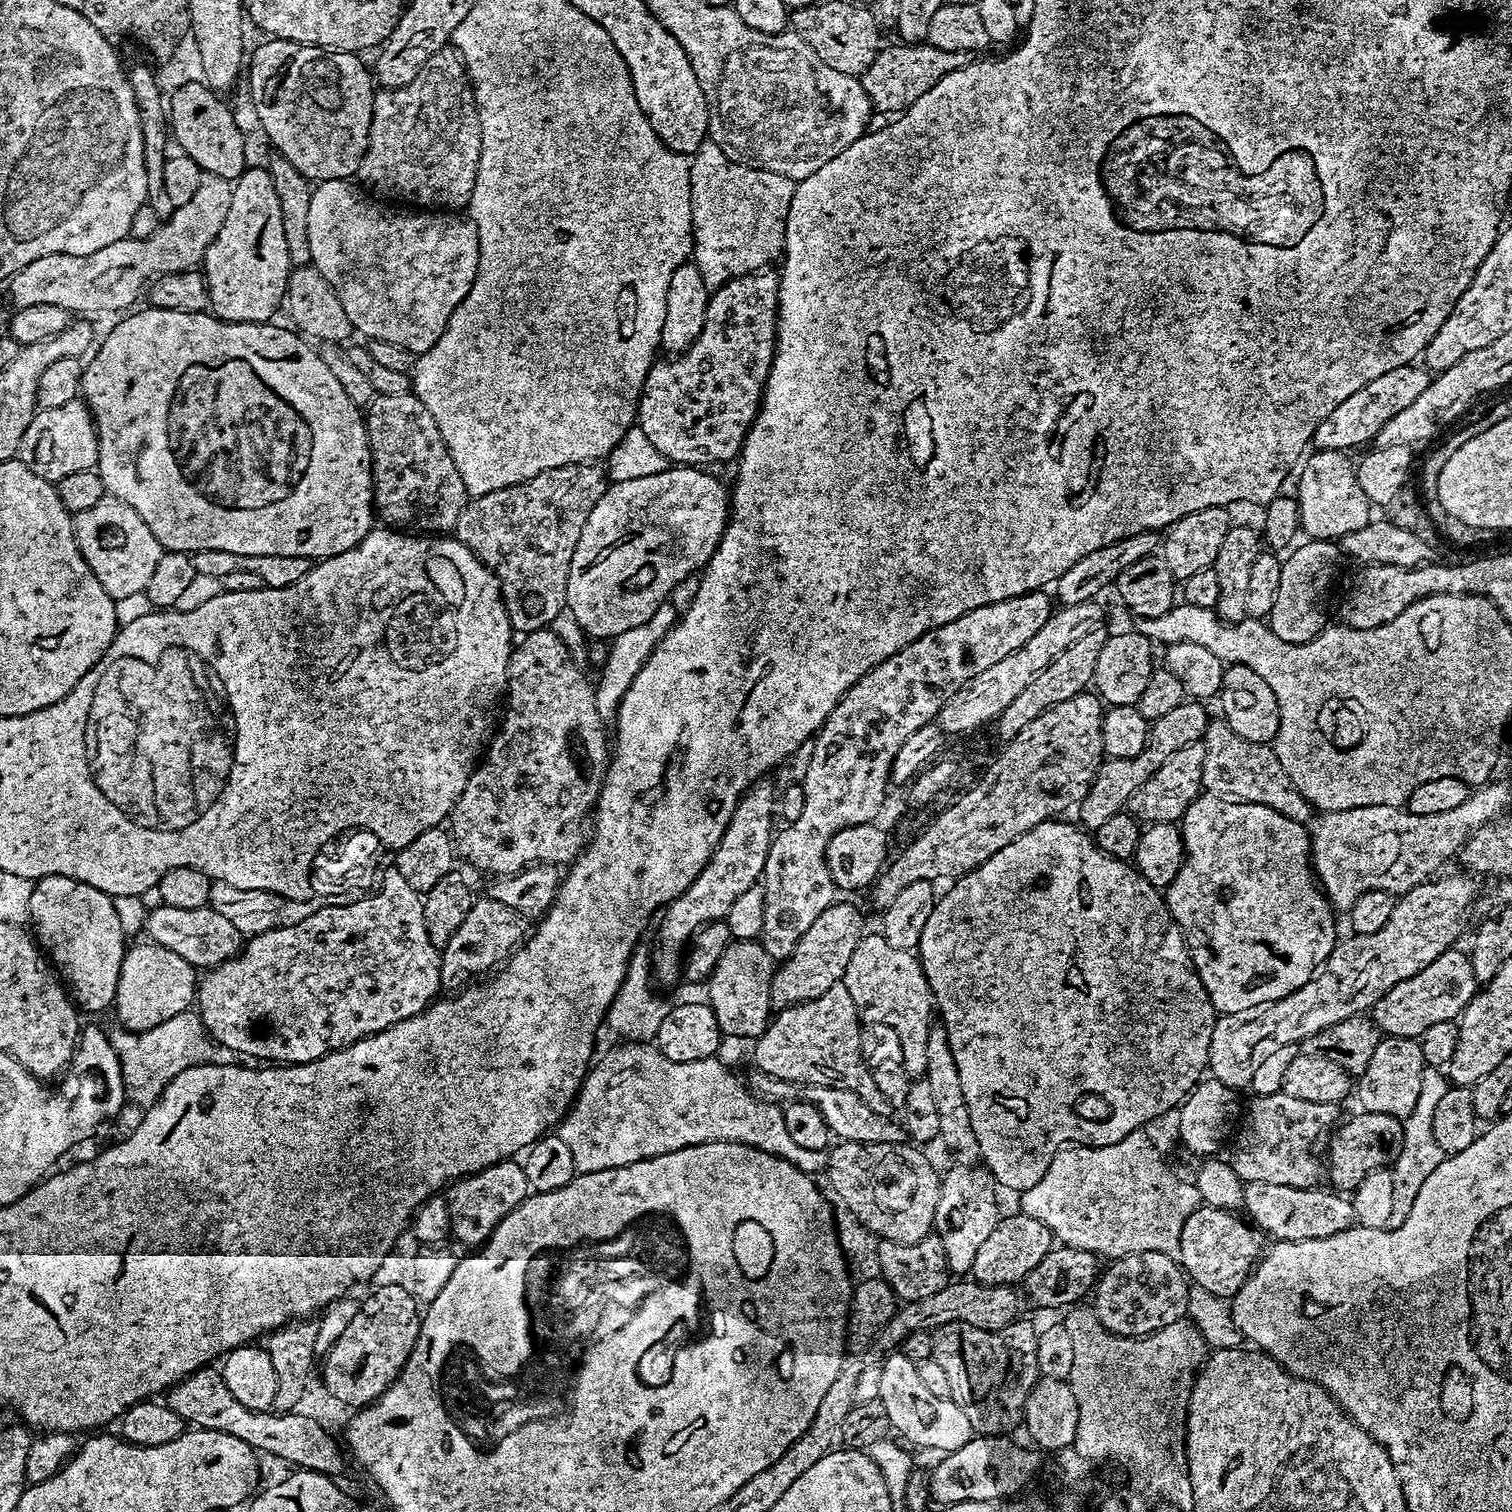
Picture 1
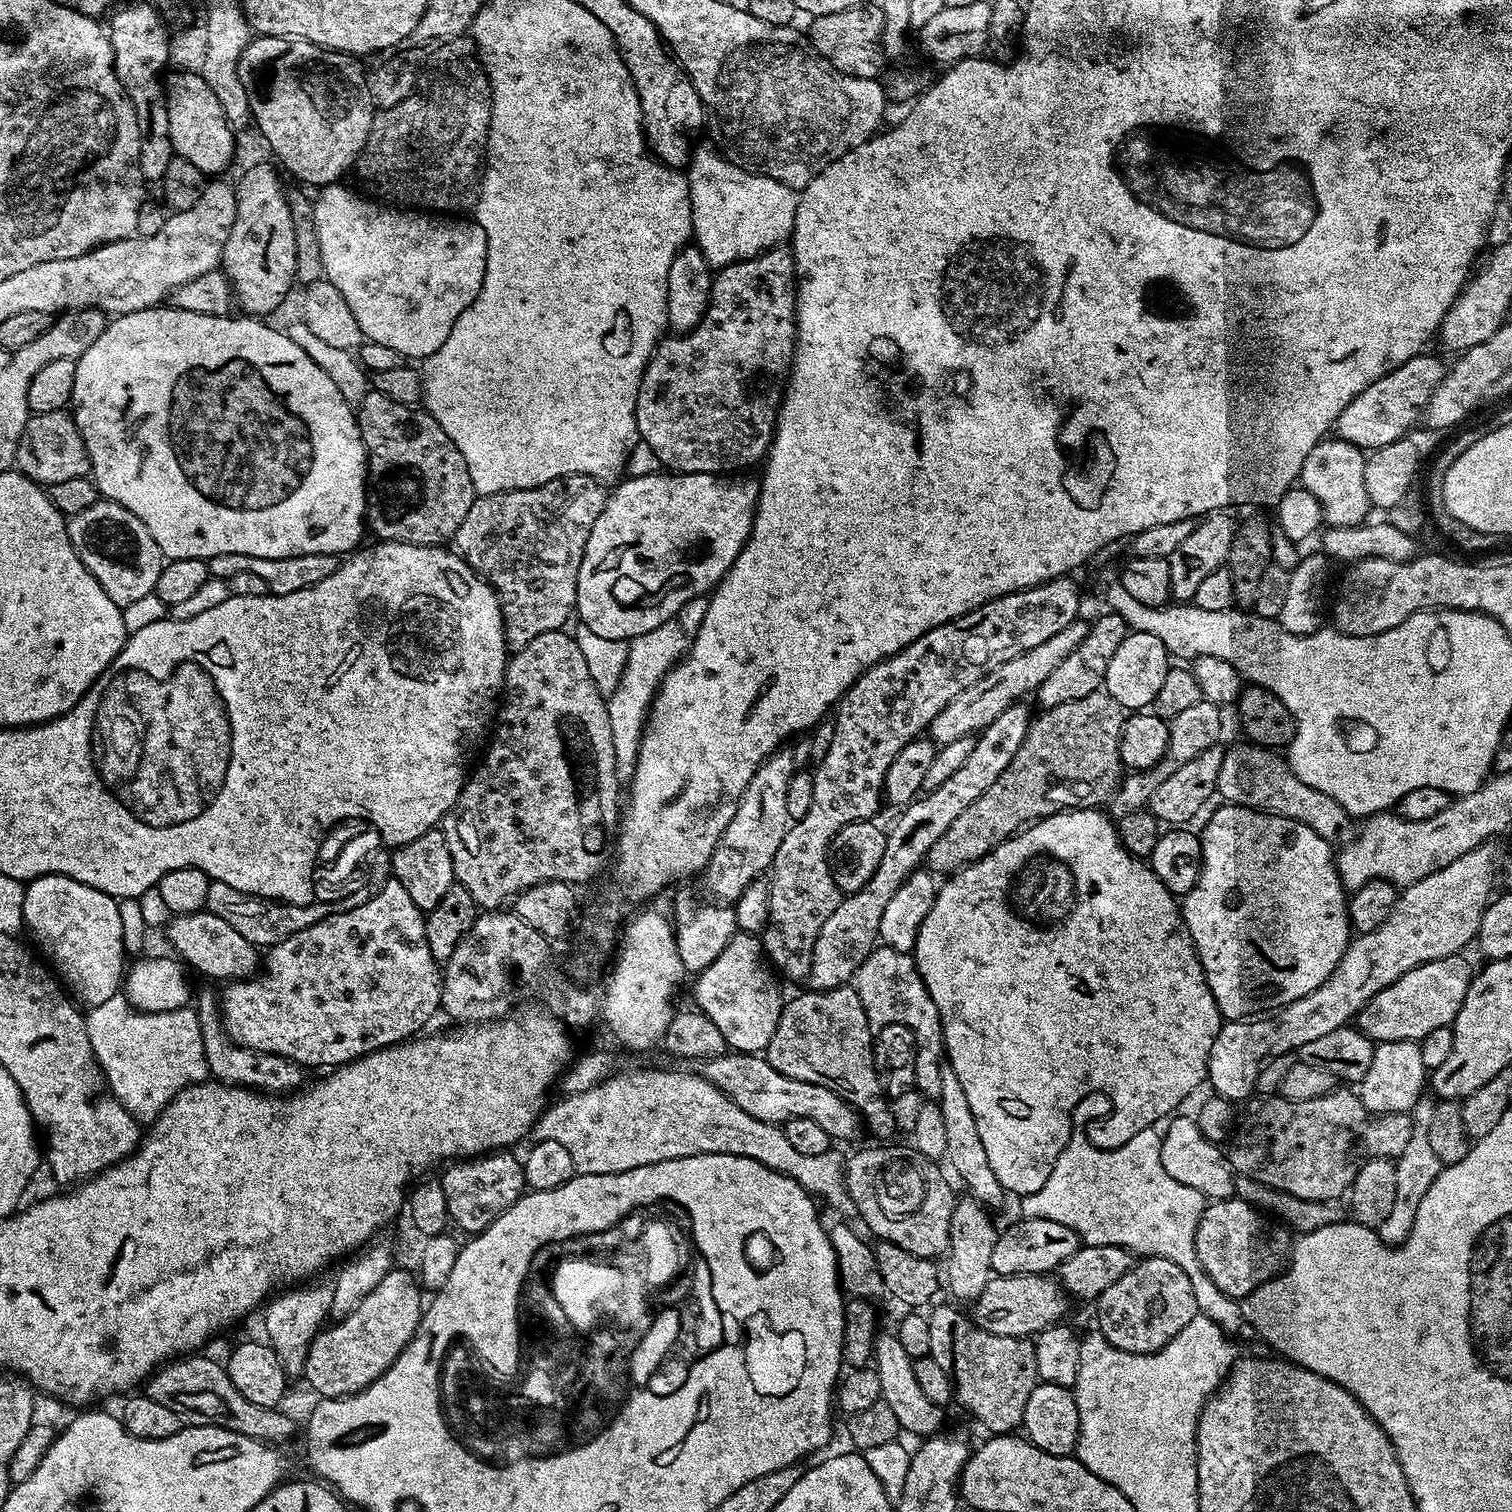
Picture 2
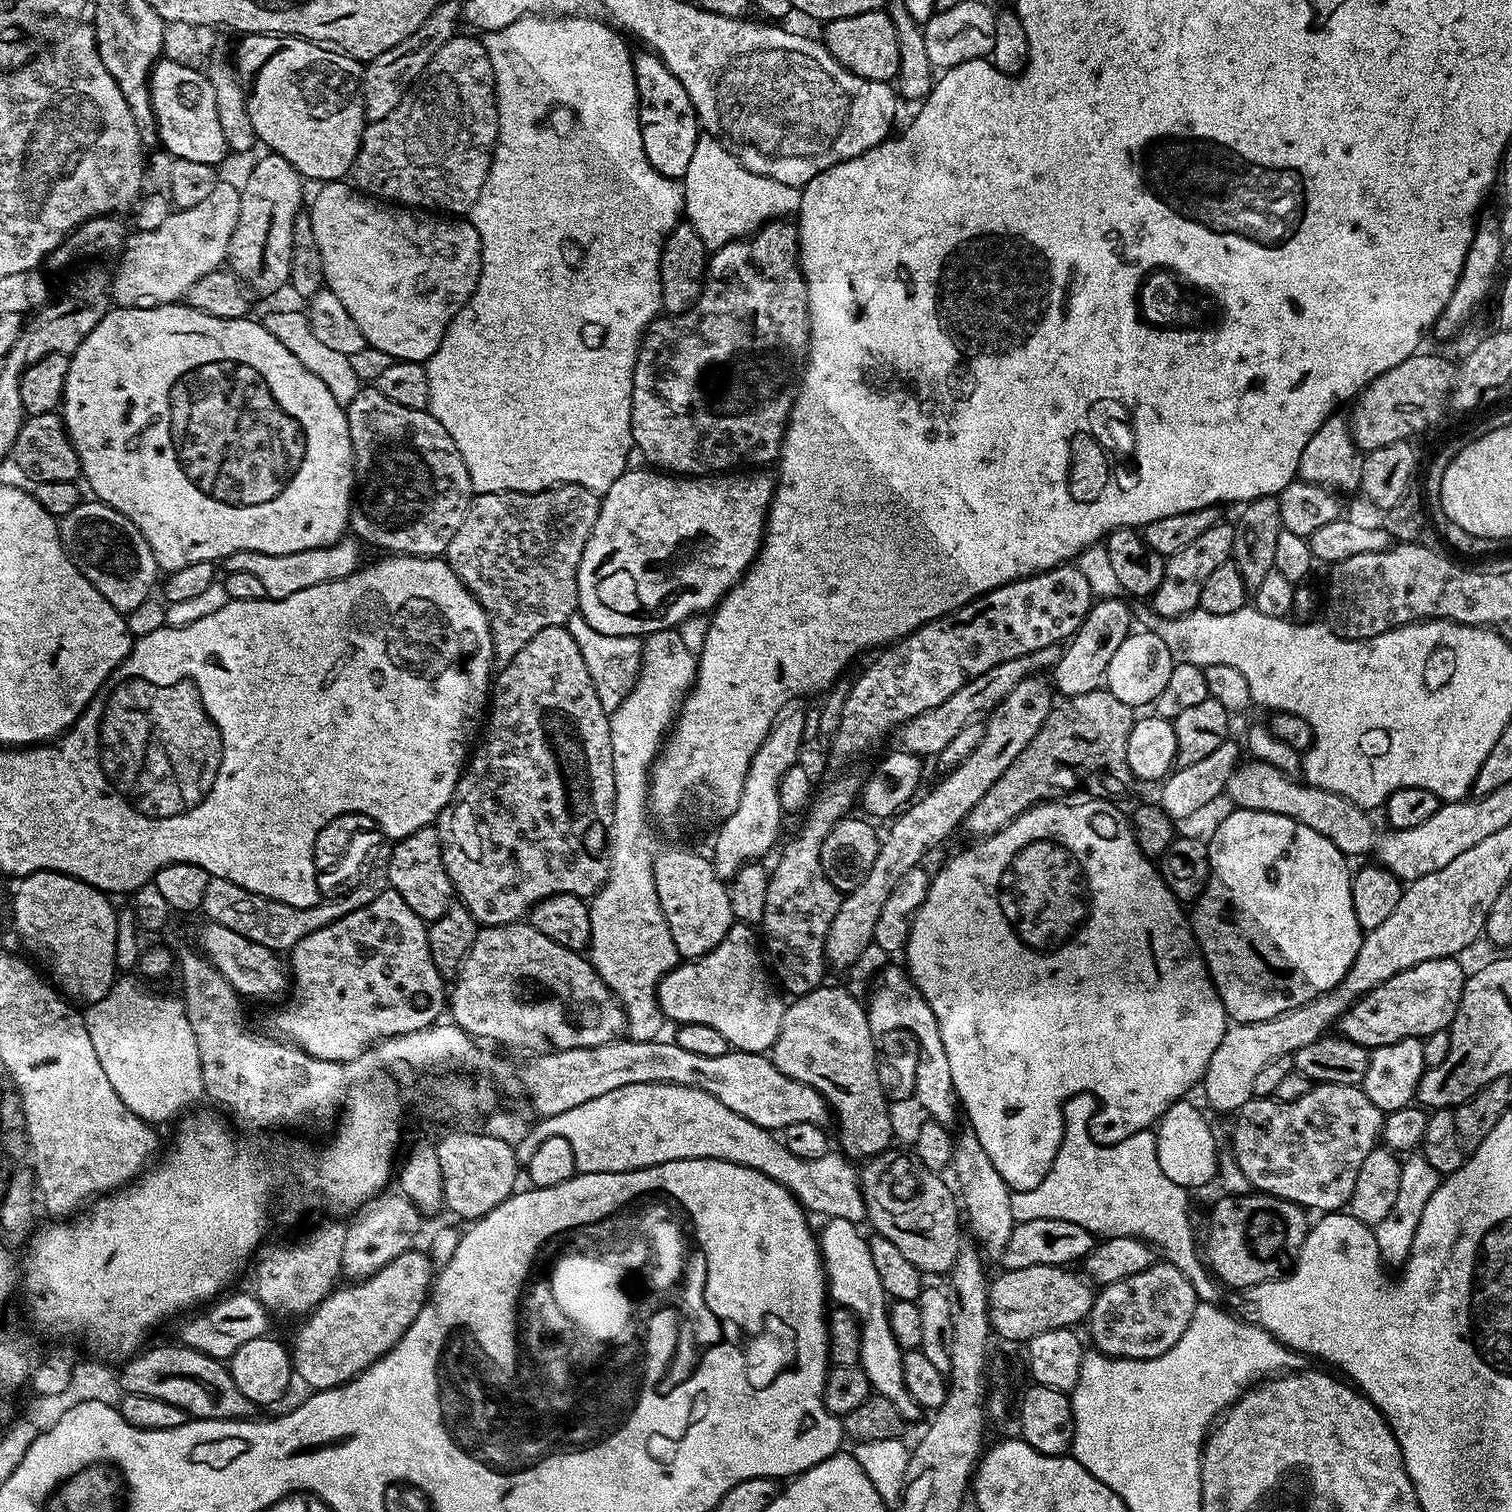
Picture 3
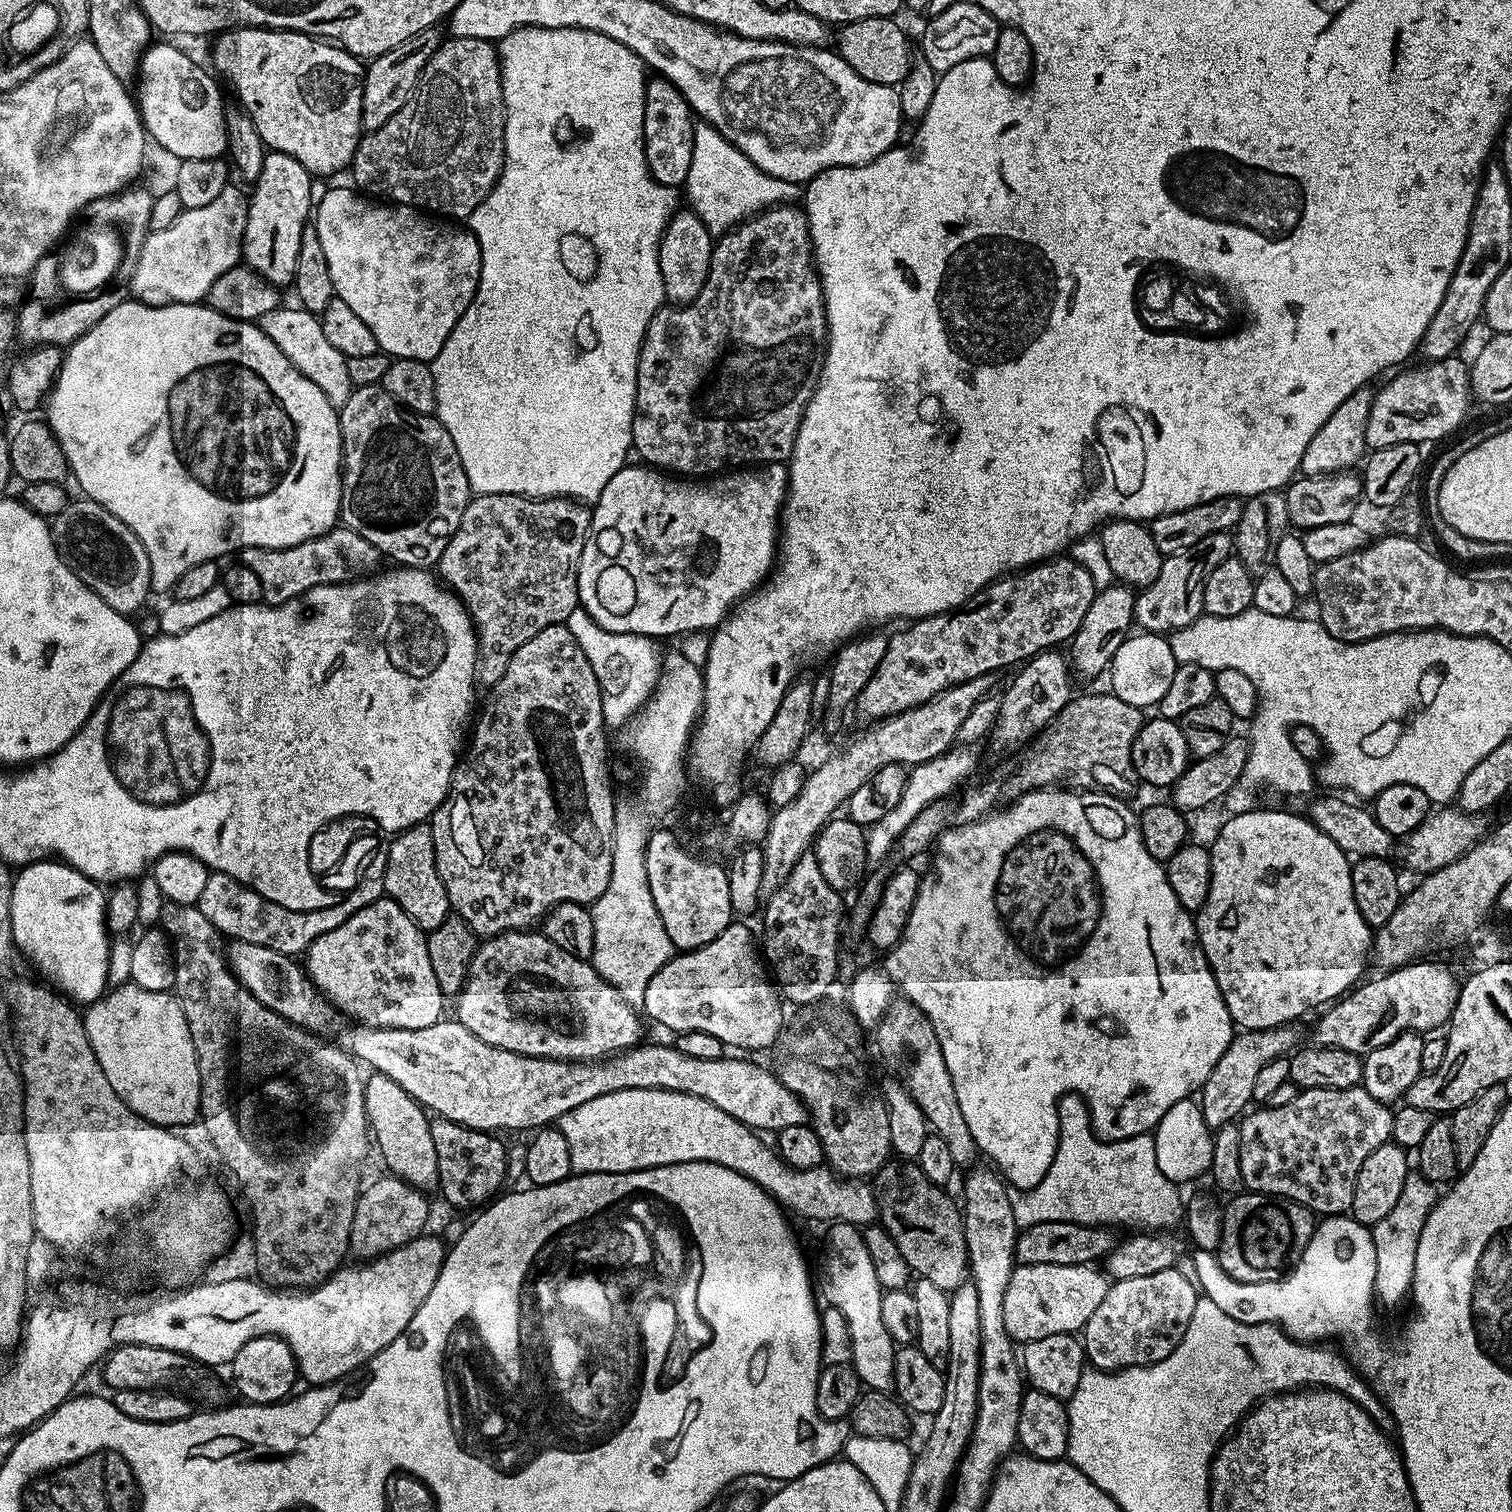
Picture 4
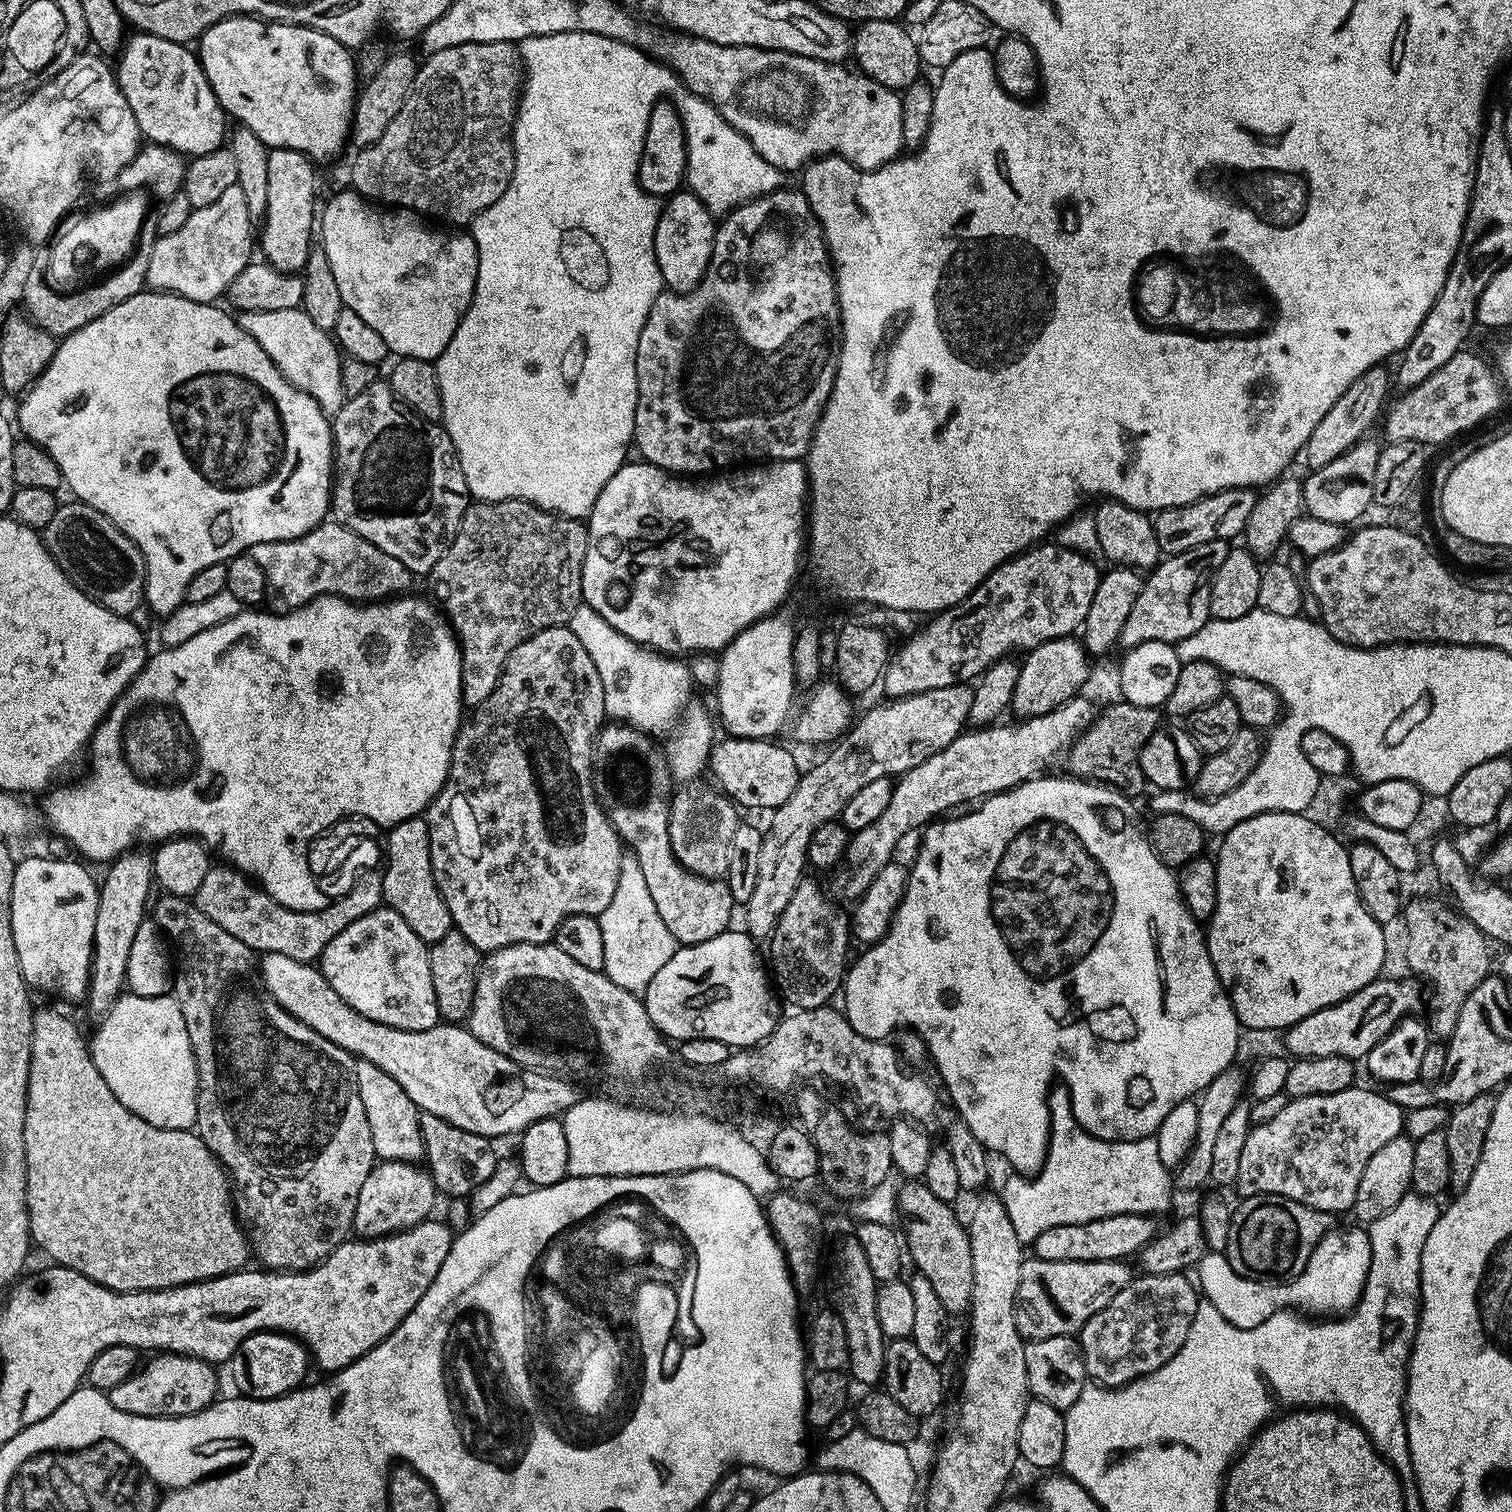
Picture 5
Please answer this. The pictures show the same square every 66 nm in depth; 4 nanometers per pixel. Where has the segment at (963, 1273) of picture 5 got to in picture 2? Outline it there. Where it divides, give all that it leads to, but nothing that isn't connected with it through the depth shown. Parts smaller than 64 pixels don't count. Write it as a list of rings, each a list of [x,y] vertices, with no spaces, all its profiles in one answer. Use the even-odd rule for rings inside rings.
[[[888,1144],[885,1148],[864,1148],[847,1157],[844,1165],[844,1181],[850,1198],[856,1207],[855,1215],[864,1219],[864,1224],[880,1240],[888,1240],[894,1246],[902,1246],[915,1256],[940,1258],[948,1251],[950,1238],[950,1214],[957,1197],[944,1177],[945,1169],[935,1160],[926,1158],[915,1147],[903,1148],[900,1144]]]

